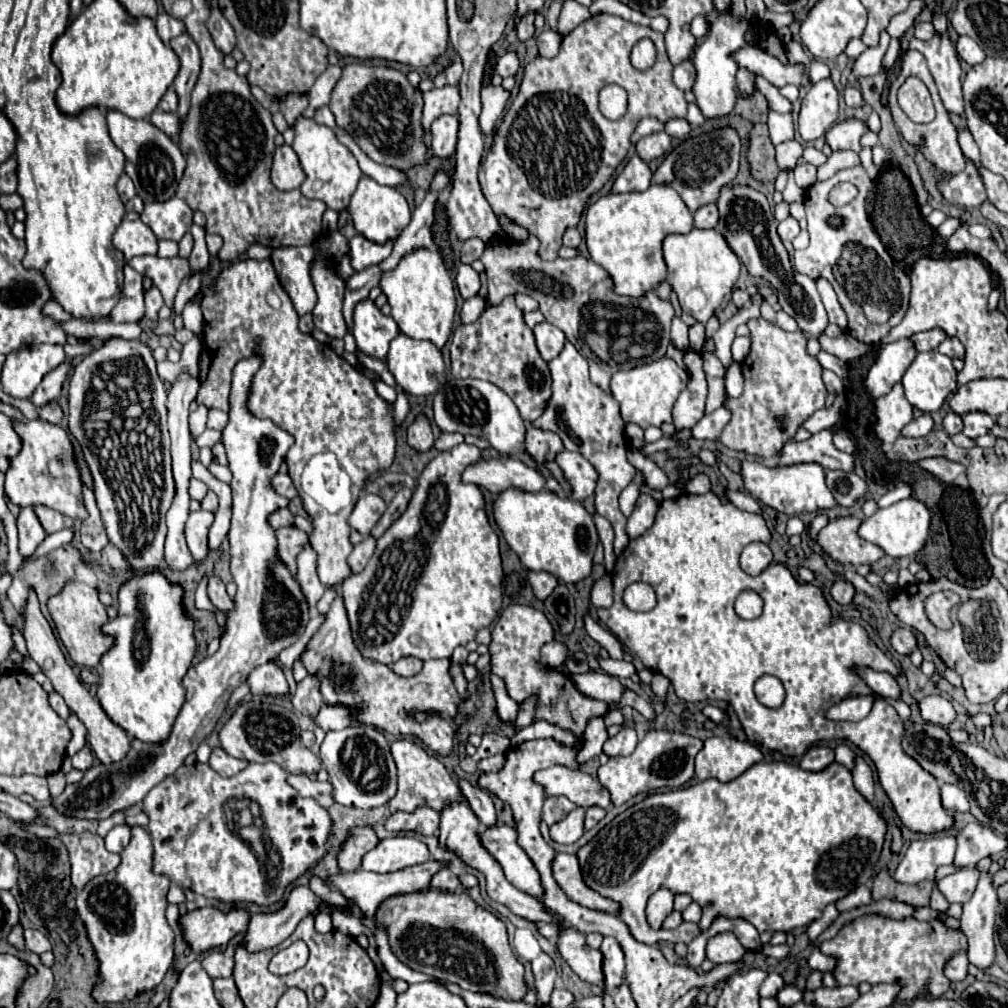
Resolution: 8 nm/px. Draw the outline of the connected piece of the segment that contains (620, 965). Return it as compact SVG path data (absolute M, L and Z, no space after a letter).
M604 937L600 951L604 955L606 991L612 991L612 989L616 989L622 983L622 975L624 975L624 953L622 953L622 947L618 945L618 941L614 937Z

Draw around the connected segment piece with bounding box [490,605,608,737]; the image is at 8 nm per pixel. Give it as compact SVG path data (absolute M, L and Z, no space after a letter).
M508 605L500 613L492 629L492 643L490 643L492 673L504 679L508 695L518 703L522 703L532 693L538 695L540 701L534 719L546 719L554 725L570 729L576 737L582 737L588 719L604 715L608 711L608 705L604 701L596 701L582 695L574 687L568 675L556 673L554 669L548 669L540 663L540 647L552 639L554 639L554 629L542 611L528 605Z

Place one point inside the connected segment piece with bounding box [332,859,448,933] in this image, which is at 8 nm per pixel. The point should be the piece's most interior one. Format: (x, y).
(366, 889)

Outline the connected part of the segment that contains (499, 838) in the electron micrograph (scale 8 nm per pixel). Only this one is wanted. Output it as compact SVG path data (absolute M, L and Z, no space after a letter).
M496 823L492 827L486 827L486 831L480 833L478 837L482 847L502 865L506 879L514 887L542 899L542 885L540 885L538 871L534 869L530 857L526 857L524 849L516 843L514 827Z

